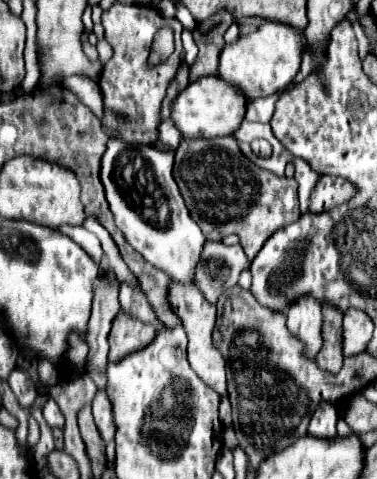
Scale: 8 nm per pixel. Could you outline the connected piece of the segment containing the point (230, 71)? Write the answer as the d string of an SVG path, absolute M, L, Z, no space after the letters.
M266 22L256 32L240 36L236 42L226 44L220 54L218 76L238 88L248 100L262 98L286 90L300 70L302 44L294 30L286 24Z

